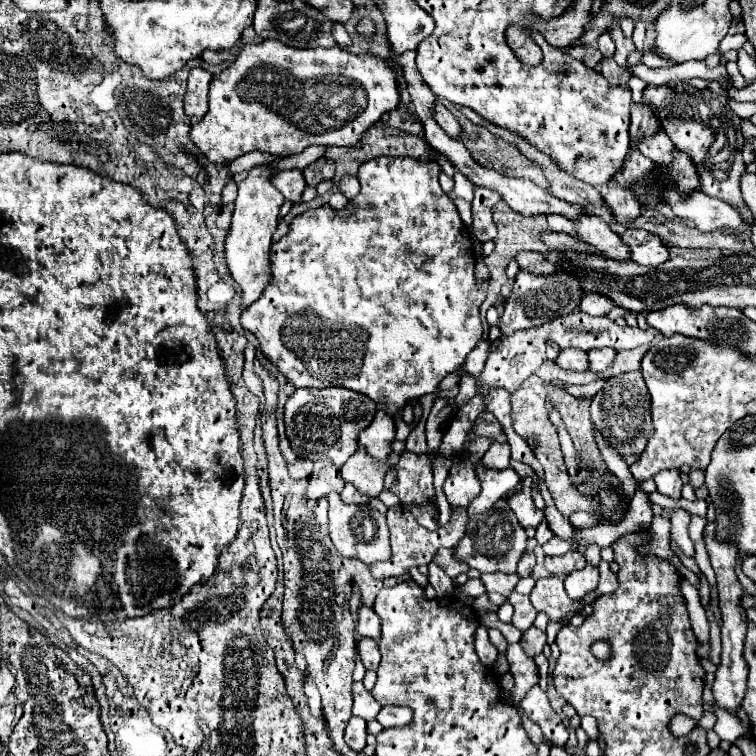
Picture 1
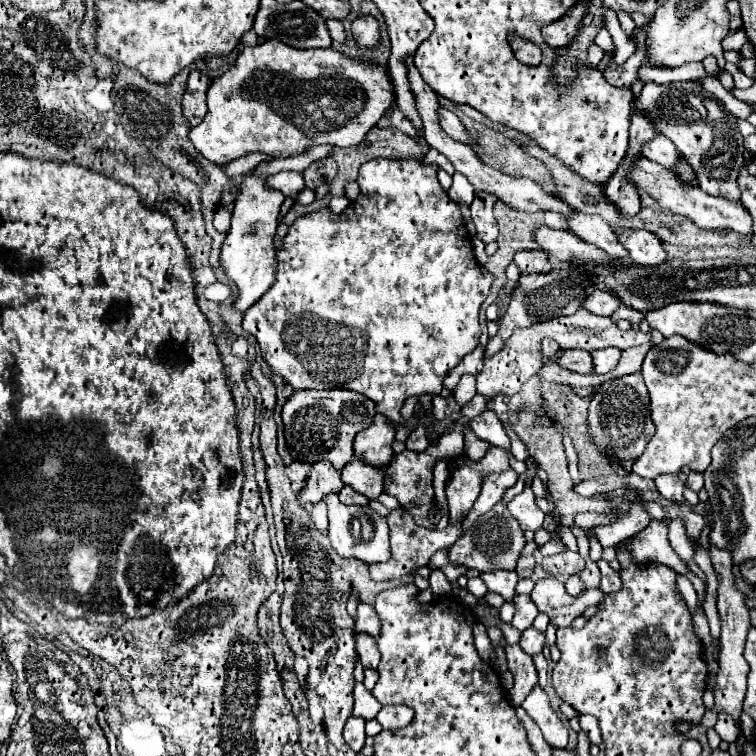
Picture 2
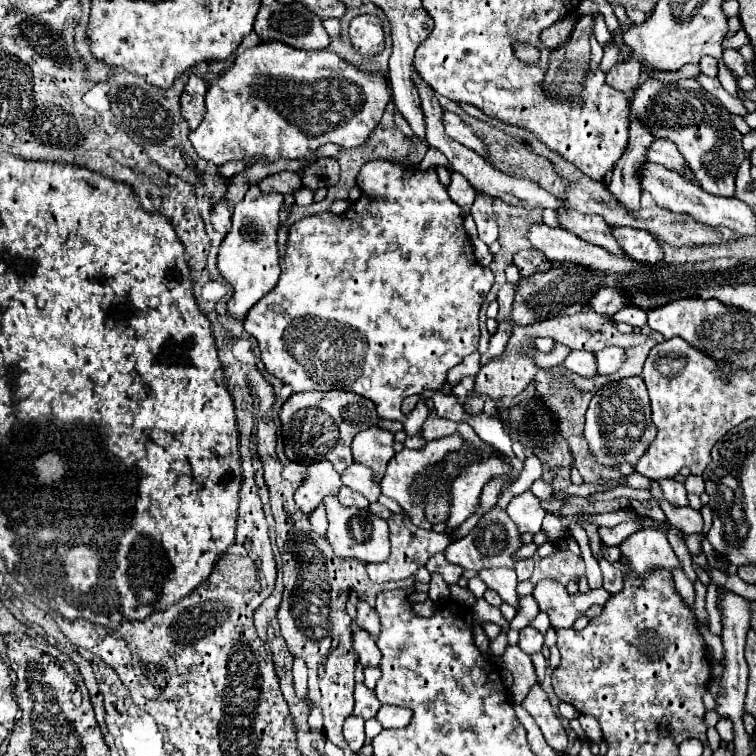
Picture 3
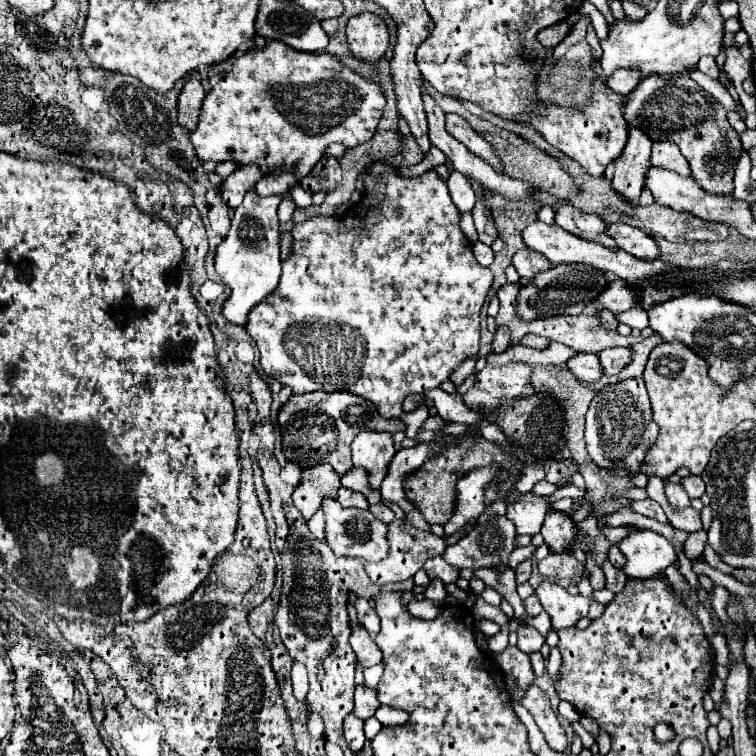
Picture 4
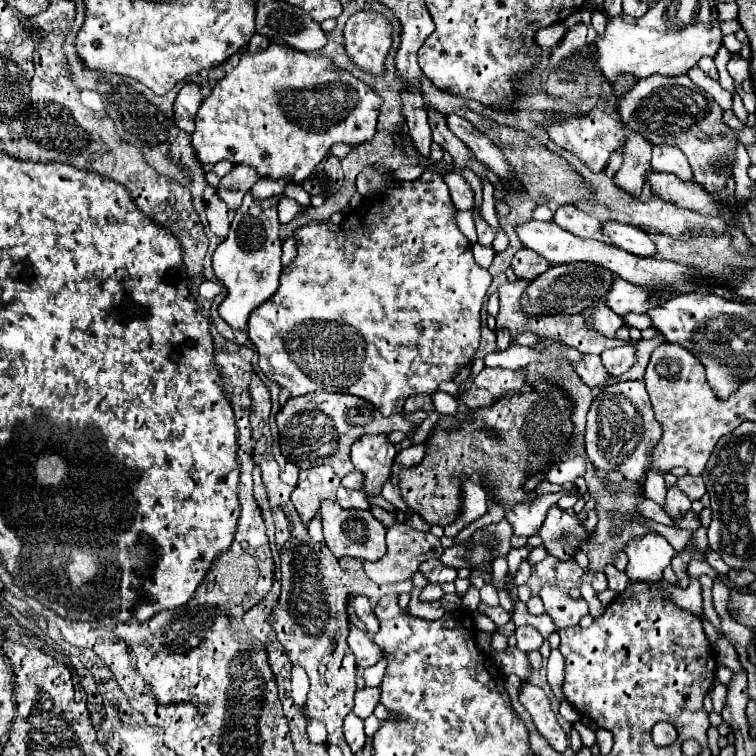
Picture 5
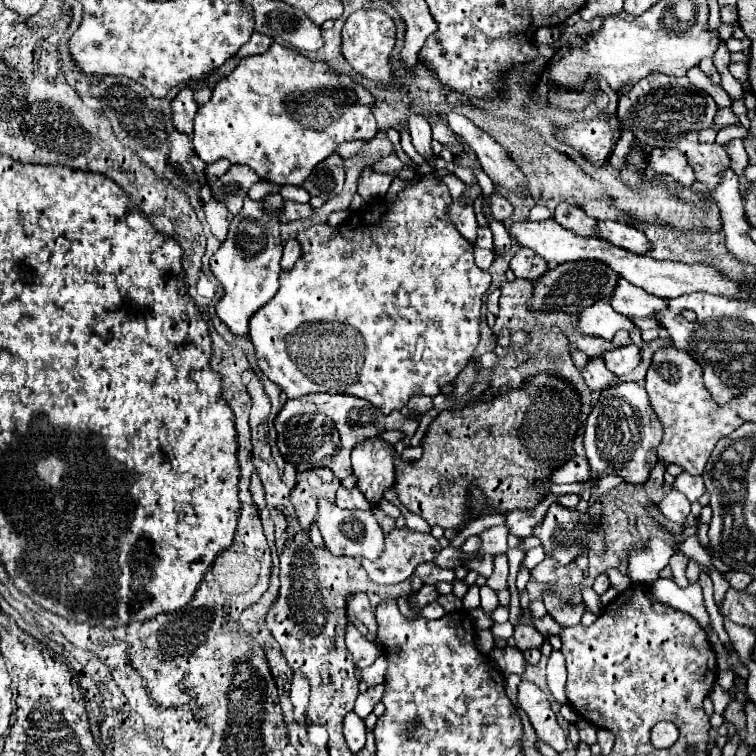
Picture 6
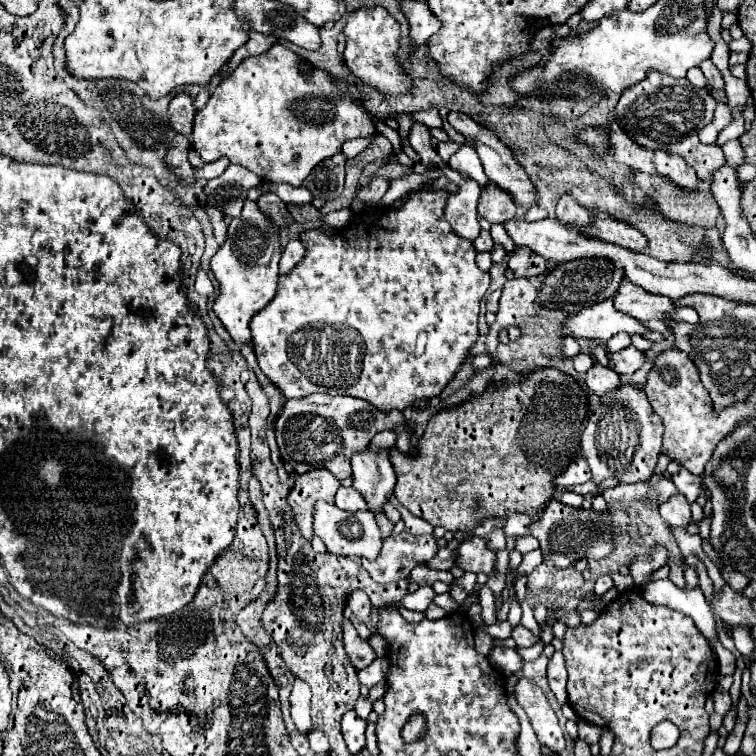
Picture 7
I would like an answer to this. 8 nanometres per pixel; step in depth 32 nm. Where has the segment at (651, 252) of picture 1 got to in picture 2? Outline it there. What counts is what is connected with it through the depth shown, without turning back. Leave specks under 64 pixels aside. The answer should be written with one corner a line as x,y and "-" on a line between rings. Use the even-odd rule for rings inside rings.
624,228
616,232
620,244
630,252
630,258
634,264
640,266
658,266
666,260
666,252
660,244
660,240
648,232
648,230
632,230

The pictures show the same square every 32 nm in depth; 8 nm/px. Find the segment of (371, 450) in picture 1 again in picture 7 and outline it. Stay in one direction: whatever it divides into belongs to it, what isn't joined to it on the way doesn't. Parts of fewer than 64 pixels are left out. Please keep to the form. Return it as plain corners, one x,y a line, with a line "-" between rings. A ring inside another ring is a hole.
368,448
364,452
358,452
352,456
352,486
364,496
368,510
374,514
382,514
384,512
384,504
388,502
388,496
392,496
394,486
396,486
396,472
388,460
388,450
382,450
378,454
368,452

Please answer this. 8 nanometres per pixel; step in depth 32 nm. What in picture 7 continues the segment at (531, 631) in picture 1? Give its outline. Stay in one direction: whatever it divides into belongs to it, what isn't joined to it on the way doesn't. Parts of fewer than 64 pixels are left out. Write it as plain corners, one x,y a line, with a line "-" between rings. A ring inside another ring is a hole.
522,624
512,630
512,640
516,642
518,648
520,648
520,646
532,646
532,644
538,642
538,638
536,638
528,628
524,628

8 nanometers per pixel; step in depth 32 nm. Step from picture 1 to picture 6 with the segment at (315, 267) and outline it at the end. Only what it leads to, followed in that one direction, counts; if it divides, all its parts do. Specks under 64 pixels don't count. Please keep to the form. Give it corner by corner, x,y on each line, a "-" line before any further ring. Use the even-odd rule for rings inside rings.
426,174
422,182
408,186
394,202
366,202
358,212
352,212
350,218
338,228
318,224
298,232
298,242
302,244
300,260
294,264
292,270
280,274
280,288
276,296
250,320
250,340
258,350
258,366
274,384
280,386
280,390
286,392
288,398
300,398
312,392
350,394
356,398
364,398
384,414
390,414
392,410
402,410
414,396
438,396
440,388
444,384
450,384
458,376
458,372
472,358
480,340
480,304
490,286
490,274
474,264
474,244
464,240
460,232
456,232
456,228
446,220
450,200
452,198
448,188
440,184
438,178

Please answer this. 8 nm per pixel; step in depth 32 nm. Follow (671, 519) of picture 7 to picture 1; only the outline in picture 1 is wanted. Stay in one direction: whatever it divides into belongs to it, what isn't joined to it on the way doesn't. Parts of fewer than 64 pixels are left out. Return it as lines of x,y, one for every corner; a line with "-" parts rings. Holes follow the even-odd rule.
664,470
660,474
654,476
654,482
658,486
658,492
672,498
672,500
680,500
682,498
682,480
680,480
680,472
678,470

